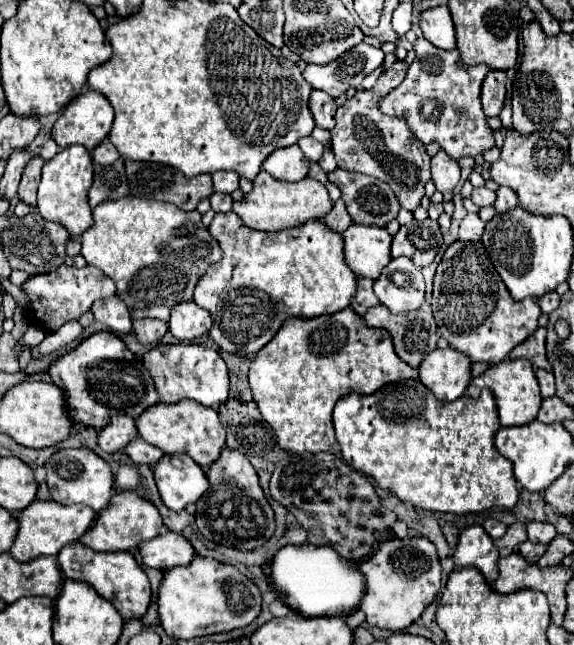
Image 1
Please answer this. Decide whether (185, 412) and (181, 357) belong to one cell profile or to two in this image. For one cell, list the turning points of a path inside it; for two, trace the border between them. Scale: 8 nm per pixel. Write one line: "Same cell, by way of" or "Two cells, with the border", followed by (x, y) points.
Two cells, with the border (160, 403), (176, 404), (181, 403), (183, 400), (189, 399), (194, 400), (194, 403), (199, 403), (209, 408), (218, 409)

